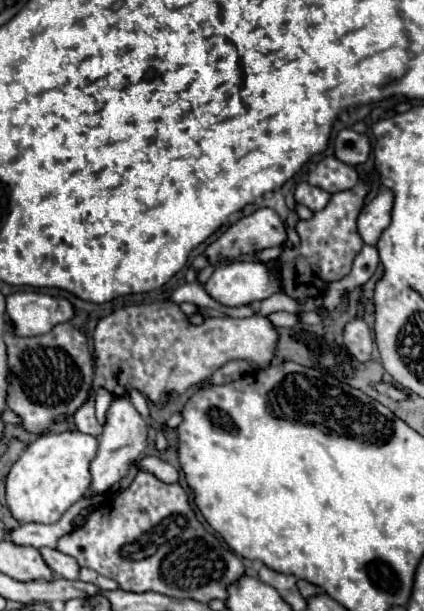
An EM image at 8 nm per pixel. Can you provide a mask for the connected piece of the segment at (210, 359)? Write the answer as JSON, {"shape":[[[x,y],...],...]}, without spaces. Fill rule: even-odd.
{"shape":[[[150,303],[150,305],[132,305],[102,317],[92,333],[94,355],[96,355],[96,373],[94,373],[94,393],[98,387],[108,389],[112,395],[124,395],[130,387],[142,391],[152,403],[164,405],[168,393],[184,393],[186,389],[198,385],[200,381],[208,379],[216,369],[224,363],[234,359],[248,361],[254,369],[264,369],[270,365],[276,343],[278,331],[274,329],[272,321],[262,315],[252,315],[246,319],[232,319],[232,317],[208,317],[202,325],[192,325],[188,317],[180,311],[176,303]]]}

